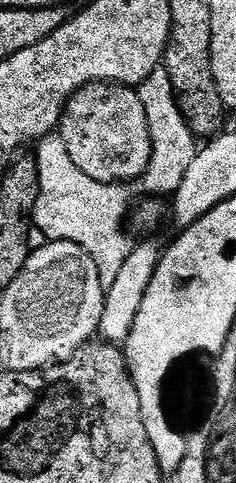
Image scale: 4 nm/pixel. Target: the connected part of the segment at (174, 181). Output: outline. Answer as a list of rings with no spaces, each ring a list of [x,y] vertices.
[[[166,68],[155,69],[153,75],[149,75],[149,79],[138,86],[137,92],[141,103],[147,107],[151,128],[151,162],[141,178],[141,184],[151,195],[174,195],[177,187],[181,187],[181,179],[185,179],[185,171],[189,171],[189,163],[193,163],[197,152],[197,138],[179,110],[173,83]]]

